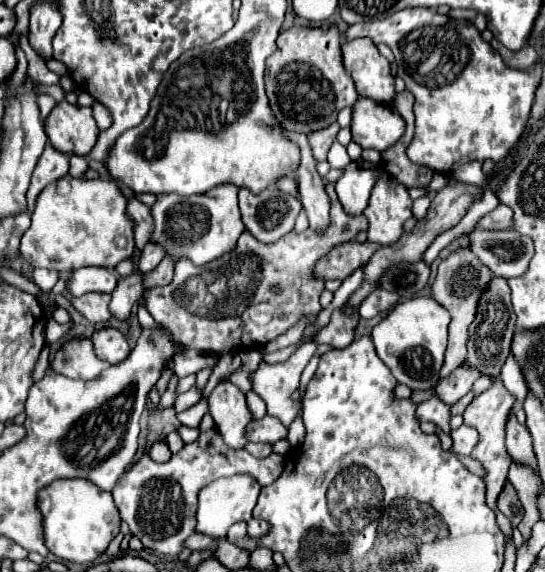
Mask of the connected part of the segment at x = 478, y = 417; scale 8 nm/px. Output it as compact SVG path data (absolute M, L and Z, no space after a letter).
M492 382L492 386L486 392L482 392L480 396L476 396L464 412L464 424L478 430L478 444L474 446L474 452L470 454L470 458L478 460L482 464L482 468L486 470L486 474L482 478L484 484L486 484L486 504L494 512L498 510L496 498L502 492L502 486L506 482L506 470L512 462L512 458L510 458L510 454L506 452L506 446L504 446L504 428L506 428L506 418L512 410L514 402L516 402L516 398L504 388L502 382Z

